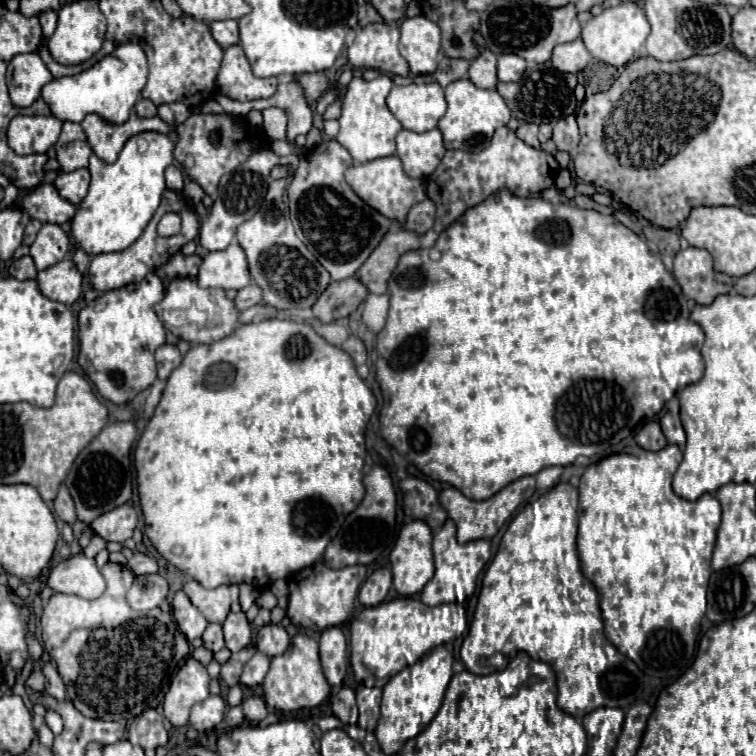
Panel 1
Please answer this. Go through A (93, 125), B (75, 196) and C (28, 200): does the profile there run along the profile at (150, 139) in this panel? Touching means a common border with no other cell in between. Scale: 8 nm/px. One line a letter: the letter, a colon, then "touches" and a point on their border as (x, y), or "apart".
A: touches (125, 143)
B: touches (88, 188)
C: touches (74, 214)

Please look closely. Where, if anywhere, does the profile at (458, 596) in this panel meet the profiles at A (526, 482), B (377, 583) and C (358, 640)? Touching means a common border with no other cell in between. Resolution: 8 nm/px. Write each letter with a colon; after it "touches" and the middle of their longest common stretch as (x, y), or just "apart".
A: touches (467, 541)
B: apart
C: touches (438, 603)

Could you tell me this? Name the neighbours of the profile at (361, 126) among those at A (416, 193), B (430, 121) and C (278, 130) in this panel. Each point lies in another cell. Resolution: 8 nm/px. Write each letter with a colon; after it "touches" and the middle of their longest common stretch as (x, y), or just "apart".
A: touches (374, 158)
B: touches (390, 110)
C: apart

